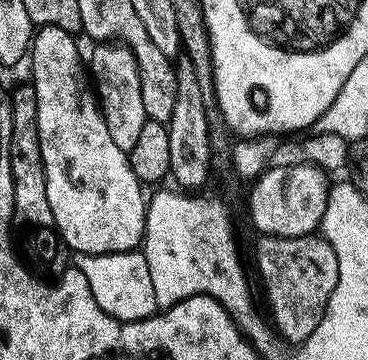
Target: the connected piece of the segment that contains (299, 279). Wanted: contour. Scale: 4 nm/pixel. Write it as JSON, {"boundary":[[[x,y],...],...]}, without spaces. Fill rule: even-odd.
{"boundary":[[[321,235],[309,237],[271,237],[257,238],[254,261],[266,288],[266,301],[274,312],[273,326],[283,341],[301,343],[319,329],[320,319],[326,314],[328,299],[338,282],[338,260],[329,241]]]}

